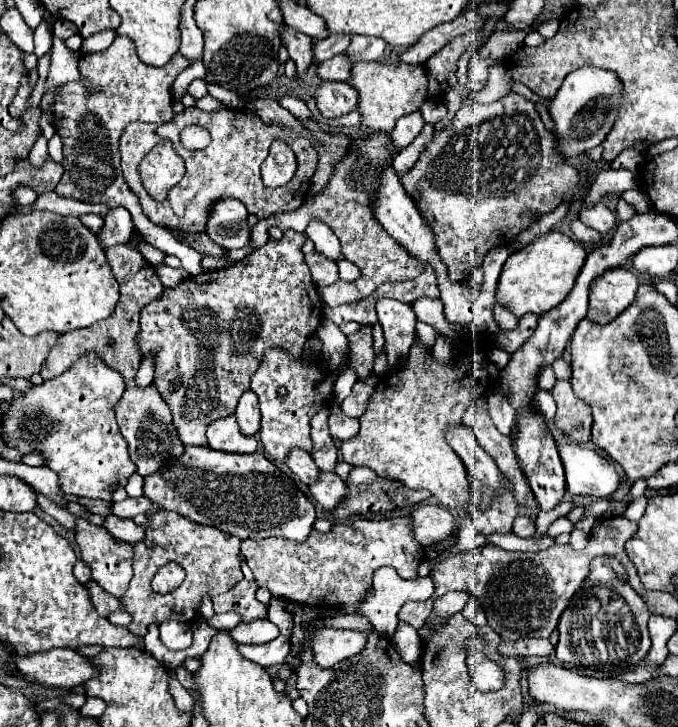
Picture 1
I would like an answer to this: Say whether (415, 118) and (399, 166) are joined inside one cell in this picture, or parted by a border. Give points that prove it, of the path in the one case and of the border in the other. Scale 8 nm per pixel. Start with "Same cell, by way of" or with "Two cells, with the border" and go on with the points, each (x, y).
Two cells, with the border (393, 156), (396, 156), (402, 149), (410, 145), (420, 135), (427, 122)

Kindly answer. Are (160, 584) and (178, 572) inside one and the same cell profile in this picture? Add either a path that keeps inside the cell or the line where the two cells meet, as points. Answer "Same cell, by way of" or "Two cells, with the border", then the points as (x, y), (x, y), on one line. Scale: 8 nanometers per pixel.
Same cell, by way of (169, 578)

